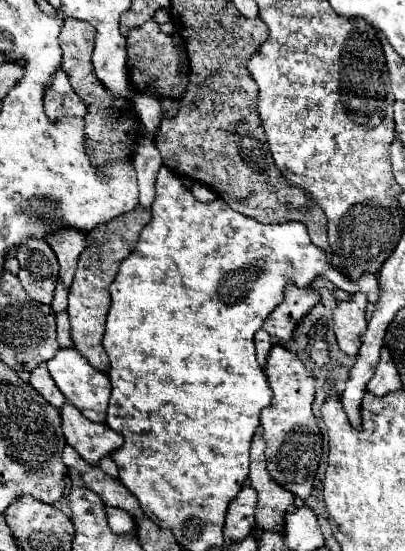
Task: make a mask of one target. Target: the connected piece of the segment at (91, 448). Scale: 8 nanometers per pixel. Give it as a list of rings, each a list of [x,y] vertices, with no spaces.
[[[70,402],[62,406],[60,414],[66,442],[92,466],[96,466],[102,456],[112,454],[124,442],[124,438],[110,430],[106,424],[90,422],[84,418],[74,406],[70,406]]]

